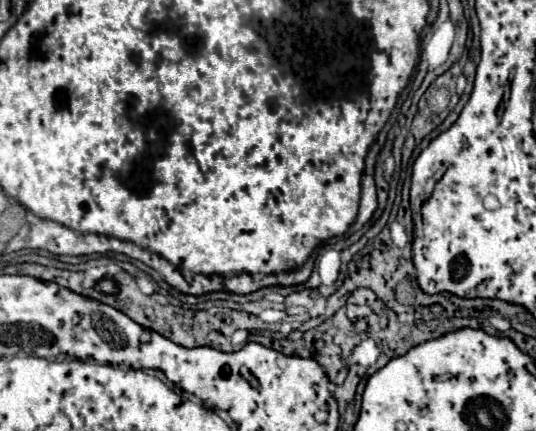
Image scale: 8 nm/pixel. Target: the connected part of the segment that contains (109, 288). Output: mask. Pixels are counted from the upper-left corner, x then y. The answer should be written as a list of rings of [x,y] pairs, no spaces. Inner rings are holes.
[[[102,278],[102,280],[98,280],[98,282],[96,282],[96,288],[98,288],[102,294],[112,294],[112,296],[116,296],[116,294],[120,292],[118,284],[116,284],[112,278]]]

